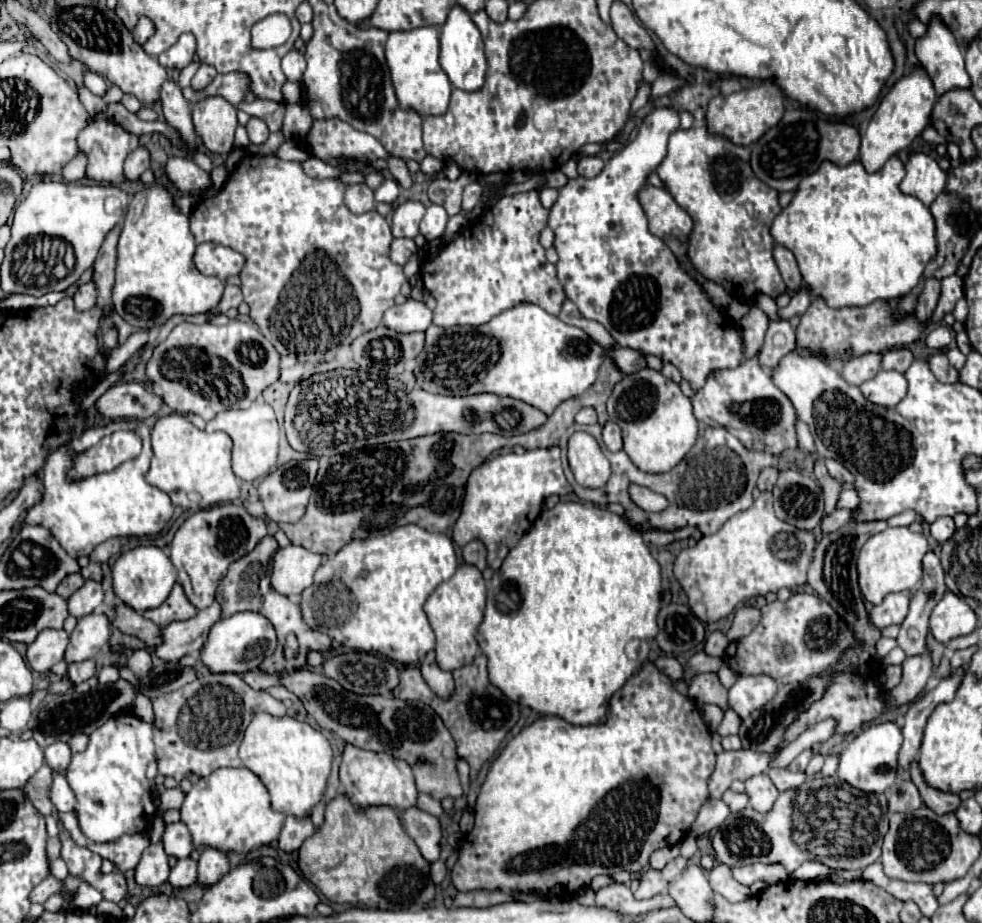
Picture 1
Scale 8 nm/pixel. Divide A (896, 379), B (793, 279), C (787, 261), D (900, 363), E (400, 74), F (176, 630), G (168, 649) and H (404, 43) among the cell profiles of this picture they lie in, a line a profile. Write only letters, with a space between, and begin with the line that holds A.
A
B C
D
E H
F G

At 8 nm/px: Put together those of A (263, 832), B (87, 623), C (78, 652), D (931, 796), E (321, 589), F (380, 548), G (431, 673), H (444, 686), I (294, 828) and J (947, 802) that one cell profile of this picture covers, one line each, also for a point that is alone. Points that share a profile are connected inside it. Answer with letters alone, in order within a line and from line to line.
A
B C
D J
E F
G H
I

